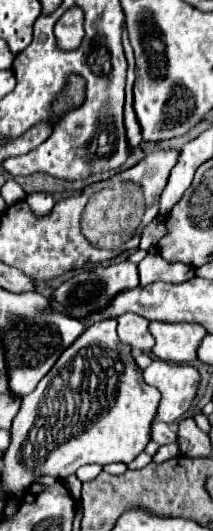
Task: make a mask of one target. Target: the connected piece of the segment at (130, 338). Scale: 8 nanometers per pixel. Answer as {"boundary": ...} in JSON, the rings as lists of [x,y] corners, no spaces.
{"boundary":[[[136,313],[118,317],[118,337],[134,351],[138,349],[142,353],[150,353],[150,349],[154,347],[154,339],[148,331],[148,321],[144,317],[138,317]]]}

